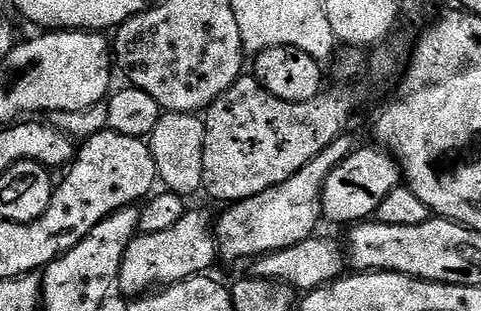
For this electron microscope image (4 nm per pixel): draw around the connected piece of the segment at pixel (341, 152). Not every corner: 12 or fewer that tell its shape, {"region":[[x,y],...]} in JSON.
{"region":[[334,139],[300,173],[216,219],[218,254],[253,261],[311,238],[324,183],[356,149]]}

